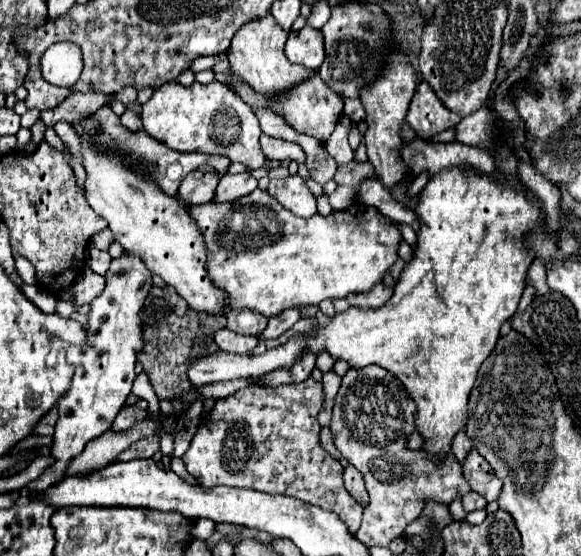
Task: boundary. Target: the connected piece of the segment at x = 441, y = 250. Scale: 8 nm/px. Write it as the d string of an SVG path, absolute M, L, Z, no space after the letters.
M505 92L497 94L489 104L489 108L495 112L495 122L499 128L499 140L493 142L491 152L495 160L495 170L503 174L505 184L497 182L493 176L481 174L477 168L471 166L445 168L429 180L429 184L421 190L417 204L411 206L421 224L413 248L413 258L405 264L399 280L393 286L393 298L385 302L385 306L377 310L349 308L347 312L335 314L327 326L317 326L309 334L295 334L285 344L271 348L259 356L217 352L213 356L193 360L189 364L191 384L205 386L235 378L259 378L273 370L293 366L307 350L313 354L321 354L323 350L327 350L335 360L349 362L351 368L377 364L395 374L395 378L401 380L403 388L417 404L415 430L423 436L423 450L431 456L431 460L441 464L451 452L451 442L455 434L465 426L467 400L477 370L487 354L491 354L491 350L495 348L501 324L509 320L519 306L525 288L525 274L535 256L535 252L527 246L527 236L533 234L535 228L543 222L539 202L529 200L525 196L525 190L521 188L523 182L519 178L519 156L515 150L525 148L527 134L513 100L515 96L511 92Z

